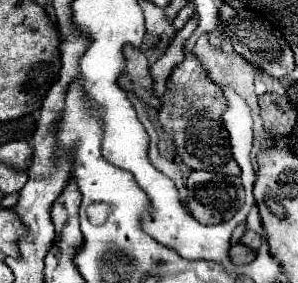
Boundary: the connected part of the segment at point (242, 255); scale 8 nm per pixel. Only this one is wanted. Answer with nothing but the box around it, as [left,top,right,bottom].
[230,243,254,265]

